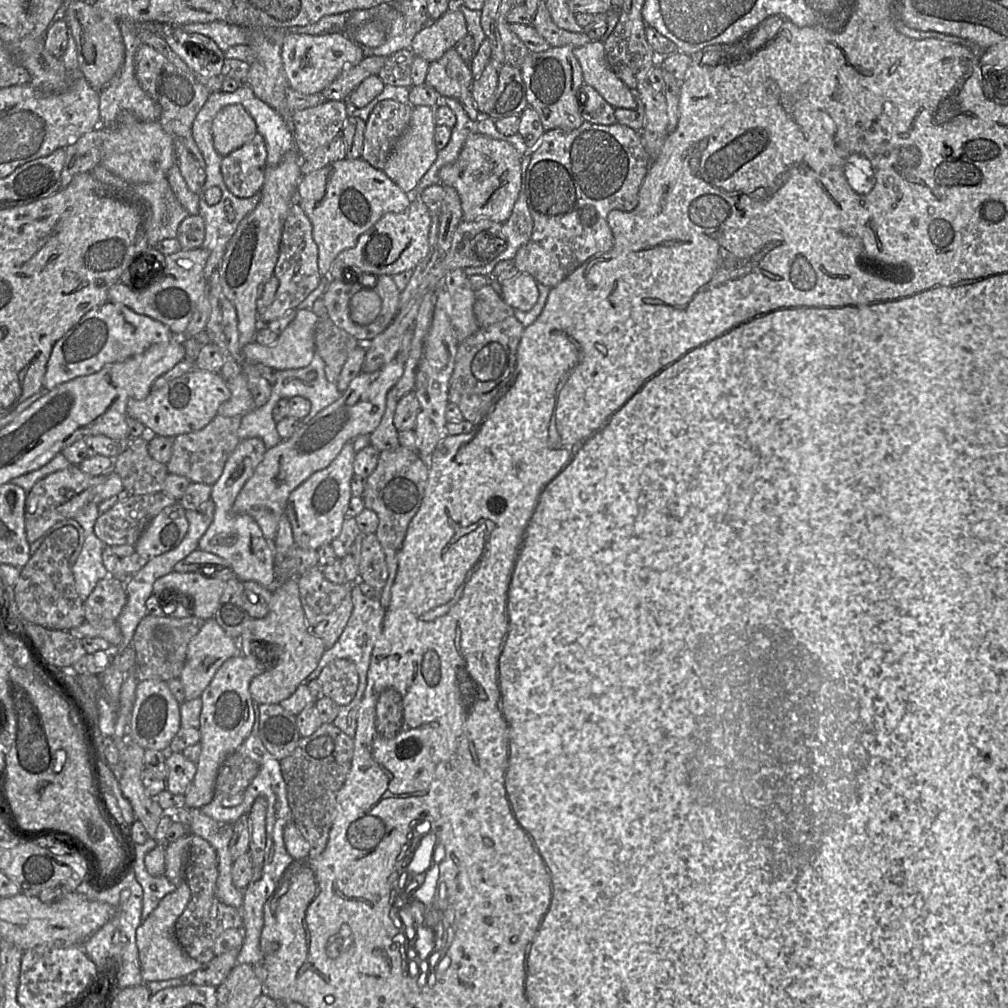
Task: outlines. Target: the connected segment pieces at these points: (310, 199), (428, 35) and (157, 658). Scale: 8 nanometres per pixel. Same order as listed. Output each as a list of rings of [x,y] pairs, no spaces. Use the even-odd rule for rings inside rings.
[[[344,158],[337,160],[313,173],[304,175],[296,188],[296,201],[308,216],[313,228],[313,239],[318,247],[318,267],[322,276],[327,276],[334,259],[344,250],[352,248],[360,235],[375,225],[388,213],[401,213],[412,202],[408,195],[384,172],[363,160]]]
[[[459,5],[424,26],[413,38],[410,50],[429,63],[441,58],[467,35],[467,24]]]
[[[146,615],[142,618],[130,642],[135,651],[135,670],[139,681],[152,679],[168,682],[179,678],[185,665],[188,644],[204,623],[205,620],[195,616],[171,618]]]

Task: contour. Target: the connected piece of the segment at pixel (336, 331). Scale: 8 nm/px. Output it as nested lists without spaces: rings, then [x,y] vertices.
[[[321,298],[314,301],[311,310],[318,317],[314,330],[316,354],[325,363],[327,380],[336,384],[348,356],[362,344],[332,322]]]

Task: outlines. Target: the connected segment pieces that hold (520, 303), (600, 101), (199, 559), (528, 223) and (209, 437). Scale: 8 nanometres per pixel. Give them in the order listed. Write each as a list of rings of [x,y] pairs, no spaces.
[[[519,273],[502,284],[500,295],[512,308],[519,311],[530,310],[539,298],[539,285],[533,276]]]
[[[583,84],[578,91],[580,112],[585,122],[616,124],[615,110],[594,88]]]
[[[195,550],[178,562],[173,571],[175,572],[197,572],[207,577],[229,580],[234,577],[234,572],[229,562],[210,552]]]
[[[521,189],[507,221],[502,223],[502,231],[506,238],[505,250],[485,266],[467,267],[463,269],[467,276],[482,275],[488,279],[492,276],[495,266],[505,260],[514,260],[519,249],[530,239],[533,230],[533,218],[526,201],[525,191]]]
[[[217,415],[204,428],[176,436],[171,457],[166,463],[169,474],[186,477],[193,483],[214,484],[221,476],[227,459],[242,441],[238,436],[242,417]]]

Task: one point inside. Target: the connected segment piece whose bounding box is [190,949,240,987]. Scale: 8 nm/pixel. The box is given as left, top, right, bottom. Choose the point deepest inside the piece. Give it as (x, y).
(213, 973)

